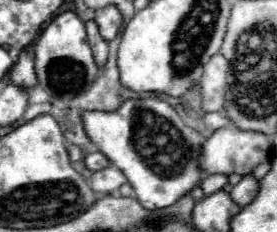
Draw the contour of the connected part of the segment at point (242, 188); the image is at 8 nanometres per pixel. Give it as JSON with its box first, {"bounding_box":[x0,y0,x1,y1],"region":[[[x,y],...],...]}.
{"bounding_box":[231,174,259,206],"region":[[[251,174],[243,176],[239,184],[233,186],[231,190],[231,198],[239,204],[239,206],[247,206],[249,202],[255,200],[255,196],[259,194],[259,180],[253,178]]]}

